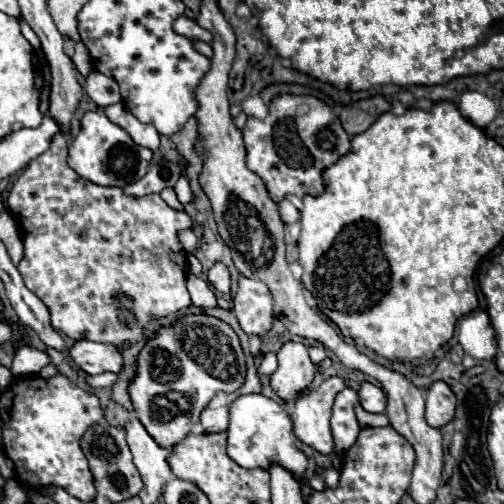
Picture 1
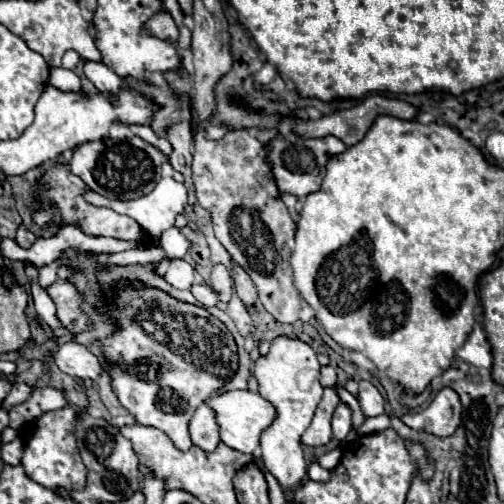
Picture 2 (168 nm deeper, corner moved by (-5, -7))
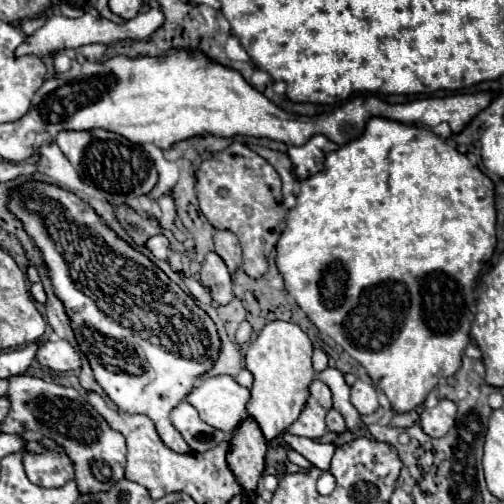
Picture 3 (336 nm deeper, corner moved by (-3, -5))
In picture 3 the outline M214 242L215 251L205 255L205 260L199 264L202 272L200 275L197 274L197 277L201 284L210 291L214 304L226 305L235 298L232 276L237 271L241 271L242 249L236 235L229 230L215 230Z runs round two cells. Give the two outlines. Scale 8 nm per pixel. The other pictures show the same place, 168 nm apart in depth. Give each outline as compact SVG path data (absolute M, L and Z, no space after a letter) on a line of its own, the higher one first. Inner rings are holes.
M215 230L215 252L226 264L230 275L241 271L242 249L236 235L229 230Z
M216 252L205 255L203 263L199 264L202 268L197 277L201 284L209 291L216 305L226 305L235 298L233 292L233 277L222 258Z

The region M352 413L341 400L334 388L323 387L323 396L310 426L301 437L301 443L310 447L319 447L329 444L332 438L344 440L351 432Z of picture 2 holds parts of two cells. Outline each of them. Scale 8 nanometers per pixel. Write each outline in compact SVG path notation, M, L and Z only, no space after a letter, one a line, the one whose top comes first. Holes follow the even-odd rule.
M323 387L322 399L320 399L310 426L306 428L303 437L301 437L301 443L310 447L329 444L328 442L333 438L331 428L332 417L335 408L340 403L341 400L334 388Z
M344 403L338 404L331 421L333 438L339 441L344 440L349 432L351 432L352 427L350 408Z

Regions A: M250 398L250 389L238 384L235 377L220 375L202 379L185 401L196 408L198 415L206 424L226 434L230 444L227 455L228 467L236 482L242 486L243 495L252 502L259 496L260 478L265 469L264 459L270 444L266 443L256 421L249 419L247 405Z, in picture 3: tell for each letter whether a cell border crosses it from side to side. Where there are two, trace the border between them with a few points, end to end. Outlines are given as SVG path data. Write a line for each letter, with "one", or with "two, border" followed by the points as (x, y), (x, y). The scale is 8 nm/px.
A: two, border (248, 419), (233, 432), (228, 440)

